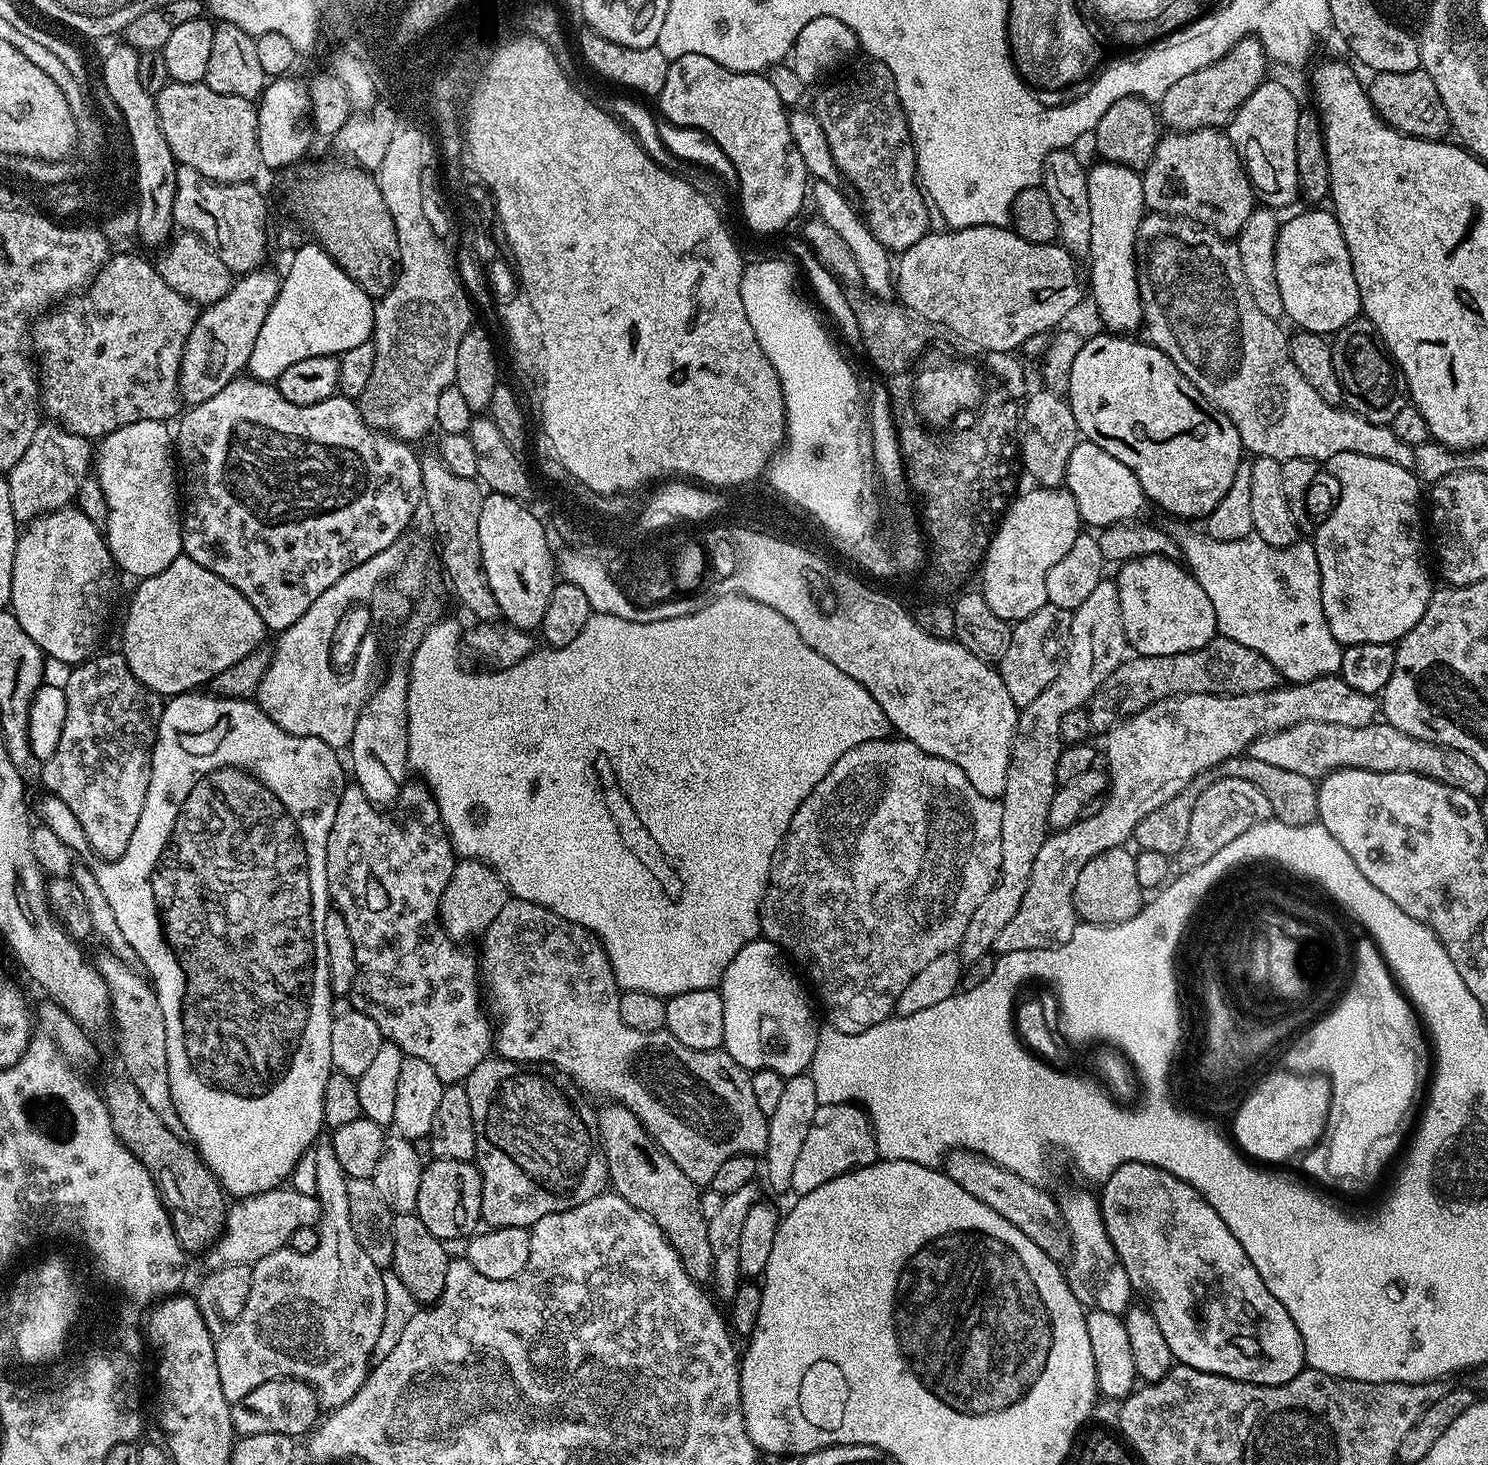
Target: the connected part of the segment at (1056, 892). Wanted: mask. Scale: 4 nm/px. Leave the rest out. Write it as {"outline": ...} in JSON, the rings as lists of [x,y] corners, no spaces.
{"outline":[[[1330,675],[1314,678],[1308,683],[1288,682],[1258,694],[1171,696],[1154,702],[1150,708],[1144,708],[1130,717],[1121,719],[1121,724],[1108,736],[1108,801],[1106,798],[1101,803],[1100,812],[1093,817],[1079,819],[1069,828],[1053,831],[1045,839],[1044,845],[1038,850],[1038,858],[1034,858],[1034,870],[1030,870],[1030,878],[1026,892],[1022,894],[1018,914],[1014,914],[1014,918],[1010,918],[1010,923],[1002,929],[1002,934],[998,934],[998,942],[994,945],[995,951],[1003,954],[1052,950],[1059,945],[1068,944],[1070,938],[1076,935],[1078,927],[1072,895],[1078,882],[1078,874],[1082,874],[1082,866],[1086,866],[1090,858],[1106,850],[1127,845],[1133,839],[1138,822],[1142,822],[1146,814],[1158,810],[1162,802],[1170,802],[1170,798],[1174,798],[1174,794],[1181,792],[1198,774],[1211,772],[1212,768],[1222,761],[1247,753],[1248,745],[1253,744],[1258,738],[1281,732],[1298,722],[1309,720],[1330,722],[1338,726],[1366,726],[1375,721],[1378,711],[1379,703],[1375,697],[1358,694],[1358,690],[1350,690],[1350,686],[1346,686],[1346,682],[1341,680],[1339,675]]]}

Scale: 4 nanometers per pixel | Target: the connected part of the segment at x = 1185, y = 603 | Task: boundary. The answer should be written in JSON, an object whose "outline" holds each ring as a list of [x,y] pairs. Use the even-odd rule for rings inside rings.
{"outline":[[[1145,556],[1121,563],[1118,570],[1116,589],[1120,621],[1128,647],[1135,655],[1182,654],[1206,646],[1217,635],[1216,616],[1210,599],[1188,568],[1175,559]]]}

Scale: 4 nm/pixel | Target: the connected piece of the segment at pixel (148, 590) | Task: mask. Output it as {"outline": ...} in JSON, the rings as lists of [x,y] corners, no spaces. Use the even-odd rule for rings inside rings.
{"outline":[[[181,554],[178,558],[174,558],[174,562],[170,562],[170,566],[166,566],[166,570],[153,576],[143,577],[137,584],[140,585],[137,586],[136,593],[132,596],[132,605],[129,606],[128,613],[124,616],[124,633],[120,636],[120,644],[124,647],[122,655],[124,661],[128,663],[128,671],[134,674],[134,678],[138,678],[138,682],[142,682],[150,691],[160,693],[161,697],[171,698],[187,694],[199,689],[201,687],[199,684],[207,685],[215,676],[222,674],[222,670],[234,666],[234,662],[242,662],[246,654],[250,654],[265,643],[266,629],[258,610],[254,610],[254,606],[250,606],[250,602],[246,602],[246,598],[242,598],[242,594],[238,594],[238,590],[230,586],[230,582],[218,578],[218,574],[206,570],[206,566],[198,566],[198,562],[194,562],[189,556]]]}

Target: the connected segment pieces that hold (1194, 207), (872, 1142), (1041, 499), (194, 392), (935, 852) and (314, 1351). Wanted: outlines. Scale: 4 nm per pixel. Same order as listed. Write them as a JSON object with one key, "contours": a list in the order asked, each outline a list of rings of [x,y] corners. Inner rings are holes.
{"contours":[[[[1199,128],[1193,132],[1165,131],[1156,141],[1156,149],[1147,168],[1143,169],[1144,207],[1149,213],[1160,211],[1168,216],[1185,216],[1197,220],[1209,233],[1221,238],[1239,237],[1246,218],[1254,207],[1254,189],[1248,181],[1234,146],[1223,131],[1215,128]]],[[[851,1102],[846,1104],[820,1104],[814,1114],[814,1122],[810,1122],[810,1130],[806,1133],[806,1142],[802,1142],[802,1151],[794,1165],[794,1178],[791,1191],[797,1197],[810,1194],[810,1190],[818,1190],[822,1182],[830,1182],[830,1178],[838,1178],[854,1168],[864,1168],[876,1163],[876,1133],[863,1109]]],[[[1036,486],[1033,489],[1033,492],[1021,491],[1009,503],[992,539],[988,541],[988,550],[982,561],[982,573],[984,572],[982,593],[985,601],[998,618],[1007,622],[1030,618],[1034,610],[1048,603],[1046,576],[1050,568],[1062,560],[1063,555],[1073,546],[1074,540],[1082,533],[1082,510],[1076,505],[1076,498],[1071,492],[1061,490],[1059,487]]],[[[261,266],[254,272],[241,275],[221,300],[207,305],[197,315],[194,326],[186,338],[186,346],[180,363],[178,396],[183,403],[185,400],[185,405],[201,404],[206,402],[206,398],[214,398],[218,390],[225,388],[231,380],[237,379],[247,369],[250,354],[254,350],[254,342],[258,342],[258,330],[262,330],[262,322],[266,322],[266,314],[272,309],[280,293],[281,279],[279,271],[271,272],[268,266]]],[[[889,738],[889,739],[886,739],[886,740],[871,740],[871,741],[870,741],[870,742],[862,742],[862,743],[861,743],[861,744],[853,744],[853,745],[852,745],[852,748],[851,748],[851,749],[850,749],[850,750],[849,750],[849,752],[847,752],[847,753],[846,753],[846,754],[842,754],[842,758],[838,758],[838,762],[834,762],[834,766],[830,766],[830,770],[829,770],[829,771],[828,771],[828,773],[827,773],[827,774],[826,774],[826,778],[822,778],[822,782],[818,782],[818,786],[814,786],[814,790],[810,790],[810,794],[806,794],[806,798],[805,798],[805,799],[804,799],[804,801],[802,801],[802,802],[801,802],[801,804],[800,804],[800,805],[799,805],[799,806],[798,806],[798,810],[794,810],[794,818],[790,818],[790,819],[789,819],[789,820],[788,820],[788,829],[787,829],[787,830],[786,830],[786,834],[785,834],[785,835],[784,835],[784,841],[783,841],[783,842],[782,842],[782,843],[781,843],[781,844],[780,844],[780,845],[779,845],[779,846],[778,846],[778,850],[777,850],[777,851],[776,851],[776,853],[775,853],[775,854],[774,854],[774,858],[773,858],[773,859],[772,859],[772,869],[771,869],[771,870],[770,870],[770,874],[769,874],[769,875],[768,875],[768,888],[767,888],[767,890],[765,890],[765,891],[764,891],[764,900],[763,900],[763,901],[762,901],[762,902],[761,902],[761,904],[760,904],[760,931],[761,931],[761,933],[762,933],[762,936],[763,936],[763,939],[766,939],[766,940],[769,940],[769,941],[770,941],[770,942],[774,942],[774,943],[775,943],[775,944],[777,944],[777,945],[778,945],[778,947],[780,947],[780,949],[782,949],[782,950],[783,950],[783,951],[784,951],[784,952],[785,952],[785,953],[787,953],[787,955],[788,955],[788,956],[789,956],[789,957],[791,957],[791,959],[792,959],[792,960],[793,960],[793,961],[795,961],[795,963],[796,963],[796,964],[797,964],[797,965],[798,965],[798,968],[799,968],[799,964],[798,964],[798,963],[800,963],[800,968],[801,968],[801,969],[800,969],[800,968],[799,968],[799,971],[800,971],[800,972],[801,972],[801,973],[803,973],[803,975],[804,975],[804,976],[805,976],[805,977],[806,977],[806,980],[807,980],[807,976],[806,976],[806,975],[808,975],[808,980],[809,980],[809,981],[808,981],[808,980],[807,980],[807,983],[808,983],[808,984],[809,984],[809,985],[810,985],[810,988],[811,988],[811,984],[810,984],[810,983],[812,983],[812,988],[813,988],[813,989],[812,989],[812,988],[811,988],[811,991],[812,991],[812,992],[813,992],[813,993],[814,993],[814,996],[815,996],[815,992],[814,992],[814,991],[816,991],[816,996],[817,996],[817,997],[816,997],[816,996],[815,996],[815,999],[816,999],[816,1000],[817,1000],[817,1001],[818,1001],[818,1004],[819,1004],[819,1000],[818,1000],[818,999],[820,999],[820,1004],[821,1004],[821,1006],[822,1006],[822,1007],[824,1007],[824,1012],[825,1012],[825,1014],[826,1014],[826,1015],[828,1015],[828,1020],[829,1020],[829,1022],[830,1022],[830,1023],[832,1023],[832,1024],[829,1024],[829,1025],[831,1025],[831,1027],[832,1027],[832,1028],[833,1028],[833,1029],[835,1029],[835,1031],[838,1031],[838,1032],[846,1032],[846,1033],[848,1033],[848,1034],[858,1034],[858,1033],[859,1033],[859,1032],[866,1032],[866,1031],[868,1031],[868,1029],[870,1029],[870,1028],[872,1028],[872,1027],[874,1027],[874,1025],[876,1025],[876,1024],[882,1024],[882,1023],[885,1023],[885,1021],[887,1021],[887,1020],[888,1020],[888,1019],[889,1019],[889,1017],[891,1017],[891,1016],[892,1016],[892,1015],[893,1015],[893,1013],[895,1013],[895,1011],[896,1011],[896,999],[897,999],[897,998],[898,998],[898,994],[902,994],[902,990],[906,990],[906,982],[910,982],[910,978],[914,978],[914,974],[918,974],[918,970],[923,970],[923,968],[925,968],[925,966],[930,966],[930,962],[934,962],[934,958],[938,958],[938,957],[939,957],[939,956],[941,956],[941,955],[942,955],[942,954],[946,954],[946,953],[947,953],[947,952],[950,952],[950,951],[953,951],[953,950],[956,950],[956,949],[959,949],[959,946],[960,946],[960,939],[961,939],[961,938],[962,938],[962,934],[966,934],[966,926],[967,926],[967,925],[968,925],[968,923],[970,923],[970,918],[971,918],[971,917],[972,917],[972,915],[973,915],[973,914],[974,914],[974,910],[978,910],[978,905],[980,905],[980,904],[981,904],[981,903],[982,903],[982,898],[986,898],[986,894],[990,894],[990,890],[991,890],[991,889],[992,889],[992,888],[993,888],[993,886],[994,886],[994,885],[996,885],[996,880],[997,880],[997,878],[998,878],[998,877],[1000,877],[1000,867],[1001,867],[1001,866],[1002,866],[1002,810],[1001,810],[1001,809],[1000,809],[1000,805],[999,805],[999,803],[997,803],[997,801],[996,801],[996,800],[995,800],[995,799],[993,799],[993,797],[990,797],[990,796],[983,796],[983,795],[982,795],[982,794],[978,794],[978,790],[974,790],[974,786],[973,786],[973,785],[972,785],[972,783],[971,783],[971,782],[970,782],[970,778],[966,778],[966,774],[962,774],[962,770],[961,770],[961,769],[960,769],[960,768],[959,768],[959,767],[958,767],[958,766],[954,766],[954,762],[950,762],[950,761],[949,761],[949,760],[947,760],[947,759],[946,759],[946,758],[938,758],[938,757],[937,757],[937,756],[935,756],[935,755],[934,755],[934,754],[930,754],[930,753],[929,753],[929,752],[927,752],[927,751],[926,751],[926,750],[922,750],[922,749],[921,749],[921,748],[919,748],[919,746],[918,746],[918,745],[916,745],[916,744],[915,744],[915,743],[914,743],[914,742],[910,742],[910,741],[909,741],[909,740],[906,740],[906,739],[903,739],[903,738]]],[[[321,1139],[314,1151],[318,1158],[318,1190],[315,1197],[320,1202],[320,1241],[310,1254],[281,1250],[271,1252],[252,1265],[250,1298],[246,1298],[246,1306],[242,1306],[238,1322],[234,1322],[234,1326],[230,1326],[230,1330],[216,1340],[218,1379],[222,1382],[222,1394],[226,1394],[229,1402],[246,1398],[263,1383],[292,1377],[314,1386],[321,1409],[335,1410],[350,1402],[368,1377],[372,1351],[386,1314],[382,1272],[374,1266],[374,1262],[370,1262],[370,1258],[366,1258],[365,1251],[354,1238],[346,1194],[348,1177],[334,1154],[331,1139]]]]}

